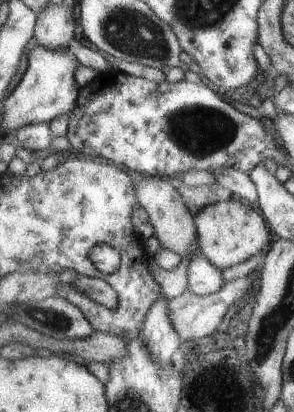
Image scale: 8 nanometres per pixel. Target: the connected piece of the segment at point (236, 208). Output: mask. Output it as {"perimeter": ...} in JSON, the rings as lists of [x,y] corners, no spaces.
{"perimeter":[[[232,195],[203,208],[201,212],[196,214],[195,224],[197,232],[199,232],[201,252],[223,272],[231,270],[232,266],[251,260],[271,240],[269,226],[265,224],[265,218],[261,216],[261,212],[257,212],[257,207]]]}

